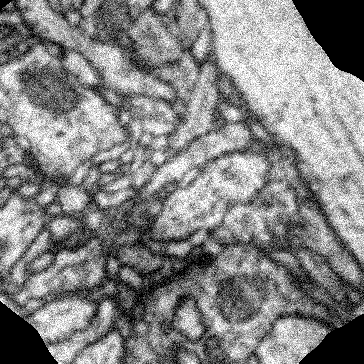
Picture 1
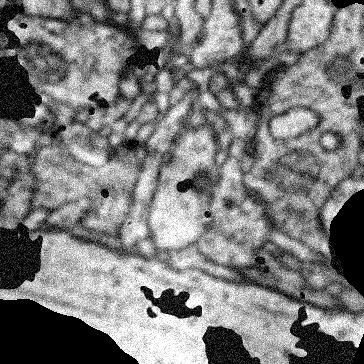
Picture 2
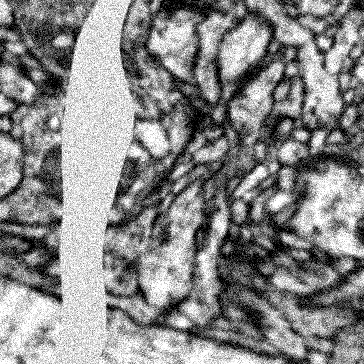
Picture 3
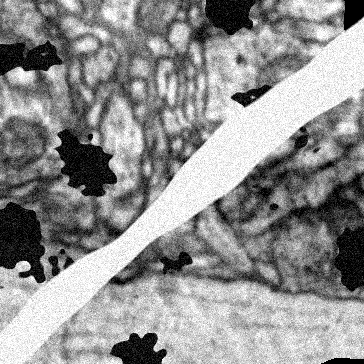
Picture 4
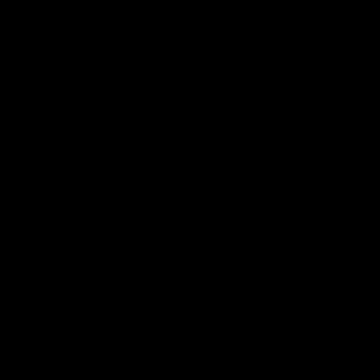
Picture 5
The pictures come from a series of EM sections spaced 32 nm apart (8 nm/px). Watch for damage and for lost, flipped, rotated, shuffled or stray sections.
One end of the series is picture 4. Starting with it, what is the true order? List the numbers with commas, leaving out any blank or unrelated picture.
4, 1, 3, 2

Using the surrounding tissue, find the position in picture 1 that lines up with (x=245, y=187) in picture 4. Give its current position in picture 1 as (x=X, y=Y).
(x=142, y=120)

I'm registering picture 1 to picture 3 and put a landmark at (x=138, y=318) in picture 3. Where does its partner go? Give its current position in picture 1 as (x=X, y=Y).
(x=290, y=160)

